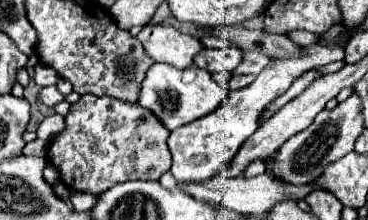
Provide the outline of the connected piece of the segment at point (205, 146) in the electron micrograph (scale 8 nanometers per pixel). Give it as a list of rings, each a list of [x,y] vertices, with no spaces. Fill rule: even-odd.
[[[341,21],[341,25],[333,25],[333,29],[327,29],[325,33],[319,35],[319,45],[299,47],[299,51],[301,51],[299,57],[271,59],[269,65],[257,75],[257,79],[251,85],[231,91],[227,101],[219,109],[215,109],[213,113],[189,123],[189,125],[175,129],[169,135],[169,151],[173,155],[171,173],[177,179],[177,183],[201,183],[201,181],[207,181],[213,175],[217,175],[225,167],[225,163],[229,163],[235,157],[235,153],[239,151],[243,141],[247,141],[247,137],[251,133],[255,133],[255,129],[259,127],[259,117],[265,111],[265,107],[271,101],[275,101],[279,95],[283,95],[297,77],[301,77],[303,73],[307,73],[315,67],[323,67],[333,61],[343,61],[345,51],[343,51],[341,37],[345,37],[347,31],[349,29]]]

